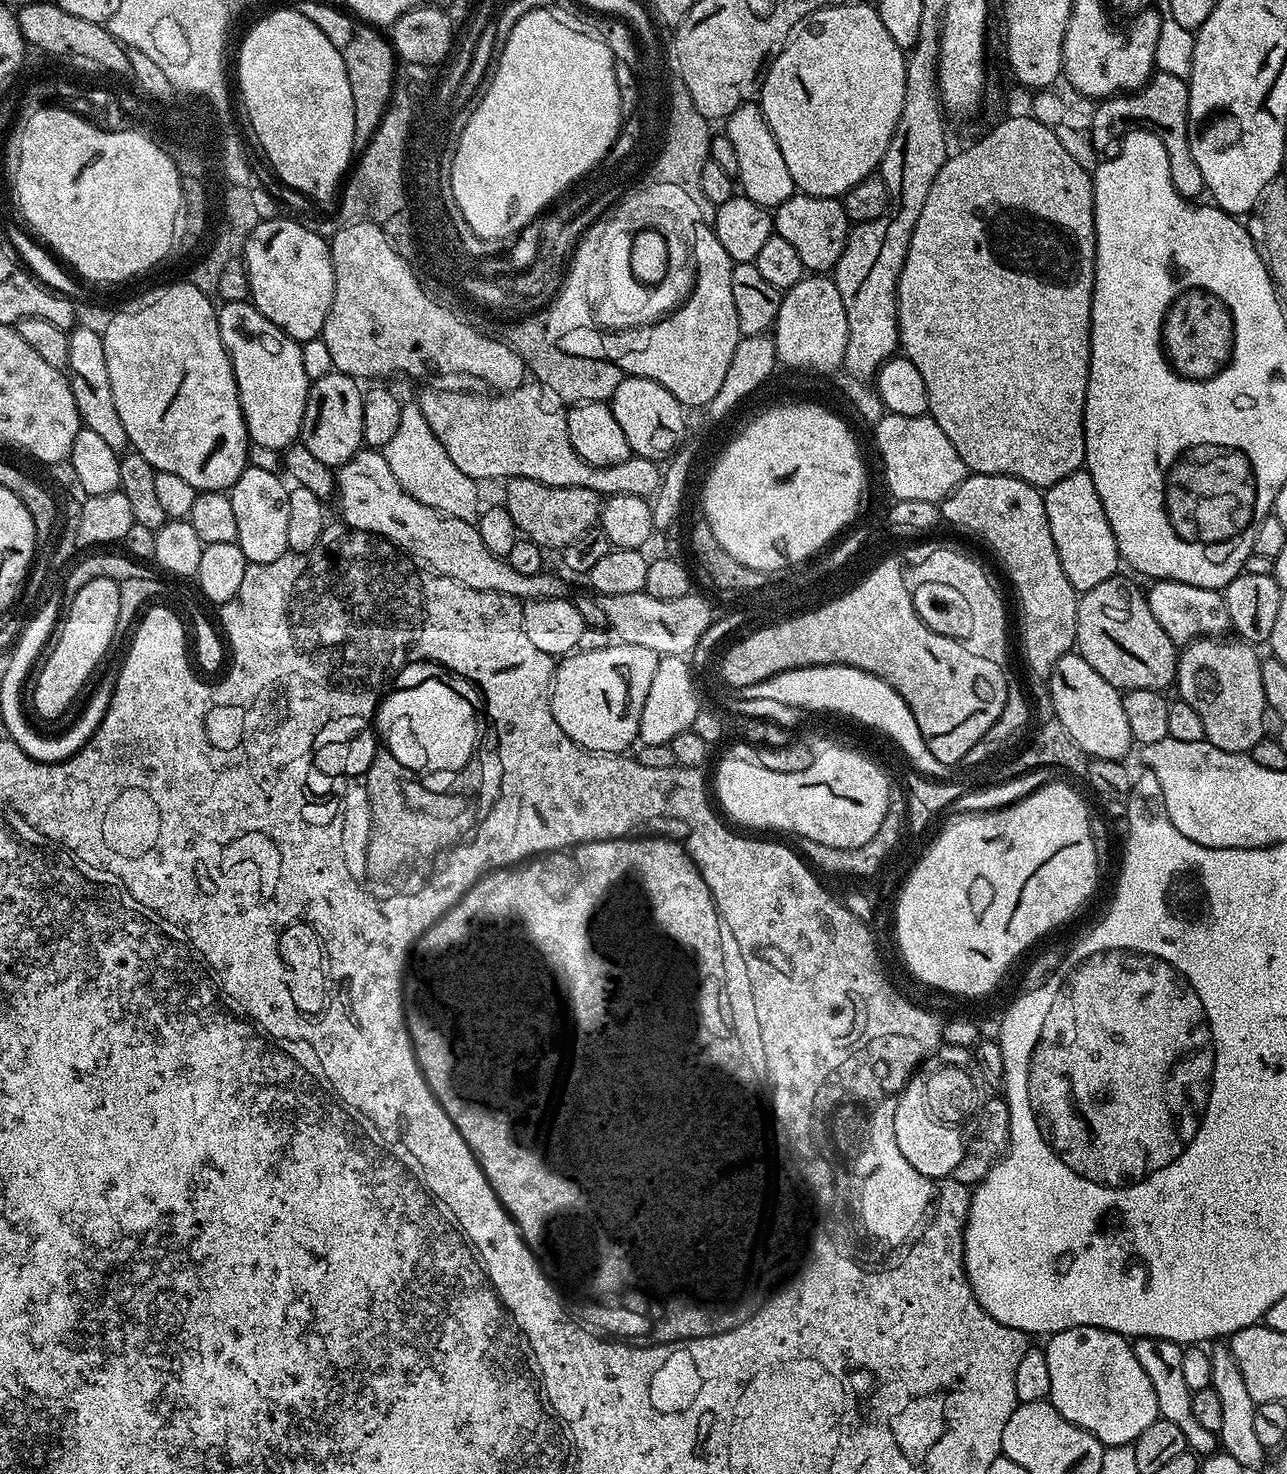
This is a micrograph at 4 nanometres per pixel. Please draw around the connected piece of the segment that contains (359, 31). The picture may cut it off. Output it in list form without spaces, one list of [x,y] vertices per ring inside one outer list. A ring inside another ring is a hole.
[[[372,26],[357,27],[350,44],[343,51],[346,78],[350,78],[350,94],[354,94],[354,148],[358,154],[364,151],[372,140],[374,130],[381,124],[397,83],[398,57],[391,43],[385,37],[383,40],[376,32],[379,31]]]

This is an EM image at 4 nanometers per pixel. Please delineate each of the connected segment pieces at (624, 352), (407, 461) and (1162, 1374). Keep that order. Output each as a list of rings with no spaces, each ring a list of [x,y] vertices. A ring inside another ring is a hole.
[[[711,227],[700,228],[696,233],[696,260],[700,260],[700,288],[696,288],[696,296],[692,296],[692,304],[676,316],[676,320],[668,320],[668,324],[658,324],[660,336],[656,336],[657,328],[646,333],[639,333],[631,343],[638,352],[648,352],[648,356],[628,356],[628,346],[615,349],[613,363],[630,376],[641,376],[656,380],[678,402],[689,409],[707,406],[718,394],[722,382],[726,379],[726,370],[730,370],[730,358],[734,358],[734,350],[742,339],[738,326],[738,310],[734,310],[734,294],[730,290],[730,278],[734,261],[722,250],[722,242],[718,242],[715,231]],[[676,328],[680,328],[680,336],[688,336],[692,340],[692,348],[700,348],[700,364],[656,364],[656,356],[676,356],[676,352],[668,352],[668,348],[680,348],[676,340],[668,340],[668,336],[676,336]],[[660,344],[660,352],[652,352]]]
[[[419,403],[404,404],[402,418],[398,421],[398,434],[390,438],[390,442],[383,448],[386,462],[390,462],[390,470],[394,470],[394,478],[402,482],[402,486],[418,502],[431,508],[437,508],[445,516],[475,521],[481,511],[480,496],[476,493],[477,481],[472,480],[454,462],[450,462],[450,454],[438,442],[434,430],[430,430],[430,422],[422,416]]]
[[[1137,1336],[1131,1341],[1134,1350],[1134,1358],[1138,1358],[1138,1363],[1142,1370],[1146,1370],[1146,1378],[1154,1386],[1154,1398],[1158,1398],[1158,1410],[1163,1419],[1174,1422],[1182,1434],[1186,1434],[1186,1442],[1191,1451],[1201,1457],[1211,1456],[1218,1448],[1217,1433],[1206,1430],[1194,1418],[1192,1409],[1192,1391],[1190,1386],[1186,1386],[1186,1373],[1182,1371],[1182,1354],[1184,1348],[1179,1344],[1170,1342],[1166,1338],[1150,1338],[1149,1336]]]

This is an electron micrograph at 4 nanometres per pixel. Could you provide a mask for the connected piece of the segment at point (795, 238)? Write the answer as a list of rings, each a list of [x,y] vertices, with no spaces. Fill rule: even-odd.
[[[794,194],[774,209],[775,235],[786,238],[805,269],[812,274],[828,274],[835,269],[848,241],[850,221],[843,203],[835,196],[805,196]]]

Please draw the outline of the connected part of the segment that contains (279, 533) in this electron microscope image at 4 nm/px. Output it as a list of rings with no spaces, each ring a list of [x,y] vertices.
[[[245,468],[230,489],[234,519],[238,521],[238,538],[242,554],[246,554],[249,564],[265,564],[274,562],[274,558],[282,558],[288,551],[286,542],[286,525],[288,522],[289,489],[279,480],[279,475],[270,470]]]

